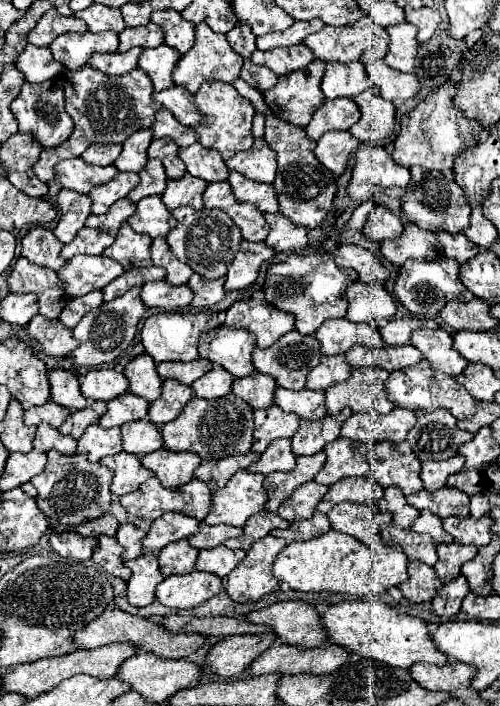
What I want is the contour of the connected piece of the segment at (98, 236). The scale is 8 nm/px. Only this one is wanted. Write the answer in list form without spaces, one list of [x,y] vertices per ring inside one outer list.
[[[82,228],[70,244],[64,244],[60,256],[64,260],[70,260],[76,254],[102,254],[112,242],[114,242],[114,238],[102,234],[100,230]]]

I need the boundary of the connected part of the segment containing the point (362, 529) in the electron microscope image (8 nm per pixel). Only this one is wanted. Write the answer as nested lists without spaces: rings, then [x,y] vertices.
[[[352,502],[334,504],[328,518],[334,530],[350,534],[368,546],[372,546],[378,540],[380,528],[392,521],[390,513],[380,512],[375,505],[366,506]]]

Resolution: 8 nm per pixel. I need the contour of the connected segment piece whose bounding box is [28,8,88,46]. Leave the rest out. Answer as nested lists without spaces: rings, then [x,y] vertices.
[[[54,8],[52,10],[48,10],[42,18],[40,18],[40,22],[30,30],[30,34],[28,34],[28,42],[32,42],[32,44],[36,44],[36,46],[50,46],[50,42],[56,38],[56,36],[60,36],[60,34],[64,34],[64,32],[86,32],[88,28],[86,28],[86,22],[84,20],[80,20],[80,18],[76,18],[76,16],[60,16],[58,12],[54,12]]]

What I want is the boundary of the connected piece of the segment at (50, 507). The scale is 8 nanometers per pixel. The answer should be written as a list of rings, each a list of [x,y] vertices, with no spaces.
[[[50,450],[44,472],[34,476],[30,482],[38,490],[36,502],[40,510],[62,524],[82,524],[108,512],[110,470],[100,462],[88,462],[86,456],[80,456],[80,454],[64,456],[64,454],[58,454],[56,450]]]

